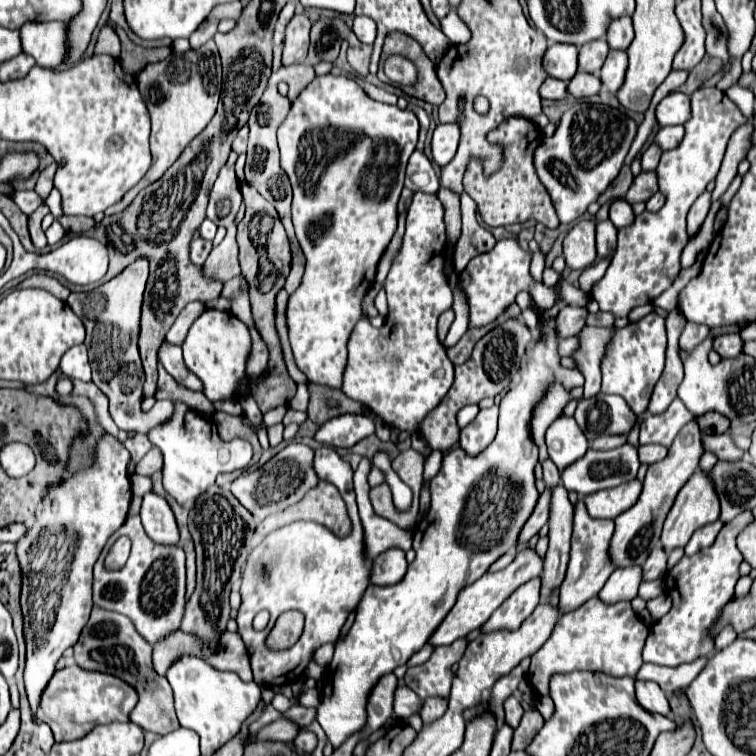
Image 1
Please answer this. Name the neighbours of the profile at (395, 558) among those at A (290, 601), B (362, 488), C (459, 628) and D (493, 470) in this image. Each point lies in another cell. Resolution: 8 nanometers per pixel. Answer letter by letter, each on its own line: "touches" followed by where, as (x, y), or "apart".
A: touches (369, 572)
B: touches (389, 547)
C: apart
D: touches (391, 584)

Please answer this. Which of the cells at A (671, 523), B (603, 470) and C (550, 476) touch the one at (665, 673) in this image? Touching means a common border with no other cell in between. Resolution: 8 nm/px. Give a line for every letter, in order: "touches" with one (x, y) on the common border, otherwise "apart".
A: apart
B: apart
C: apart

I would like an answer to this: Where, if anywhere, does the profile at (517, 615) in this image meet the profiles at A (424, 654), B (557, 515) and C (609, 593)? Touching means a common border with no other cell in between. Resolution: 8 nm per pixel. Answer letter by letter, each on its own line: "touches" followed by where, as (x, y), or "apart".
A: apart
B: touches (540, 589)
C: apart

